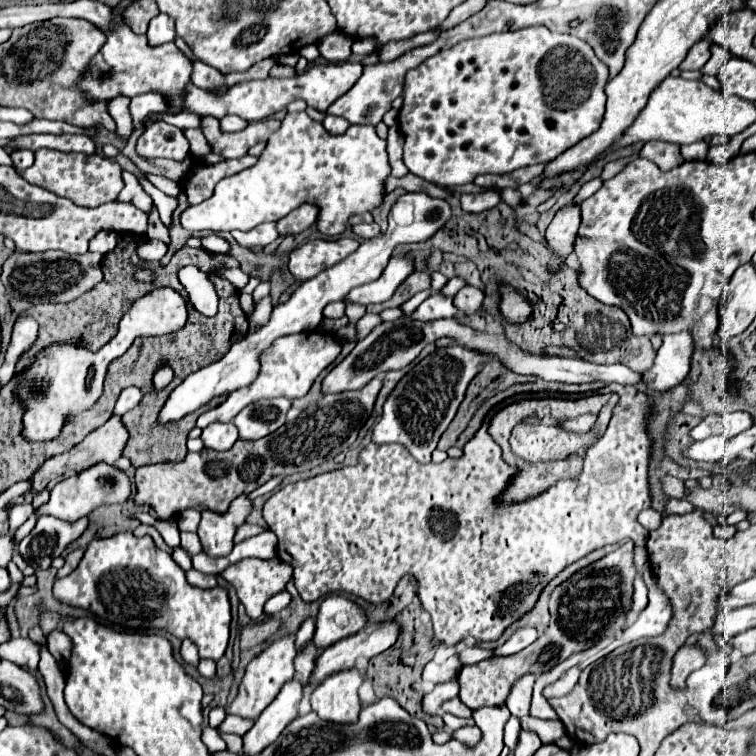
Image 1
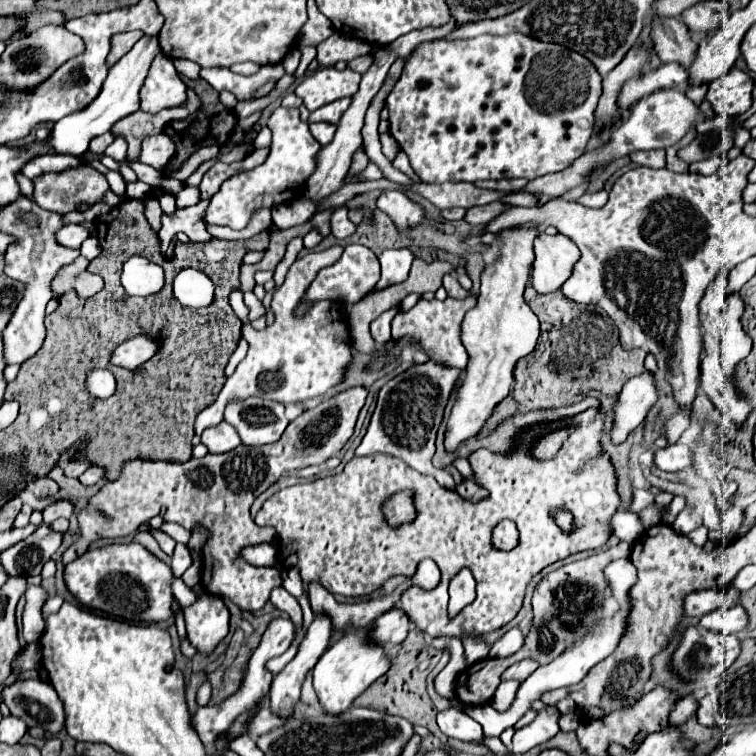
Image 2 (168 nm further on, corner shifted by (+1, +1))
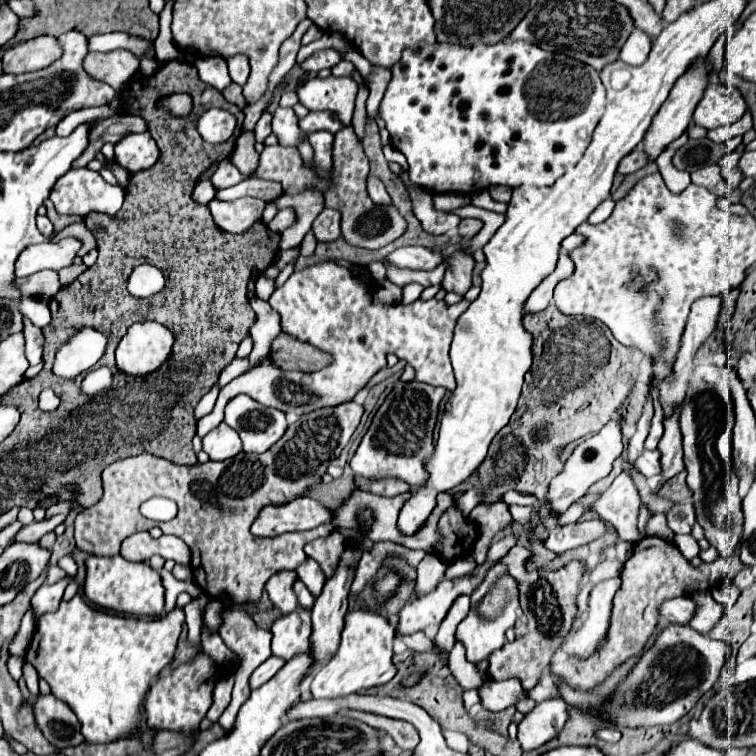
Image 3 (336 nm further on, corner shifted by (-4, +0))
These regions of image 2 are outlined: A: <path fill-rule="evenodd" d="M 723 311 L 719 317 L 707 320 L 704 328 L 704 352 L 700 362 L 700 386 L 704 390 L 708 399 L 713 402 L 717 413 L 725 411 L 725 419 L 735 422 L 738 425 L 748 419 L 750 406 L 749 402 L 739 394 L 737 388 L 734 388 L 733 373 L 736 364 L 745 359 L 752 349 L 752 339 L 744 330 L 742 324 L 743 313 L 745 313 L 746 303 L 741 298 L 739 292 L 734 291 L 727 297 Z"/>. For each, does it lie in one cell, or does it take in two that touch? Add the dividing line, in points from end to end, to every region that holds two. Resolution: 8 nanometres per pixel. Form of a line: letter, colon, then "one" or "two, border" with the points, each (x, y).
A: one

